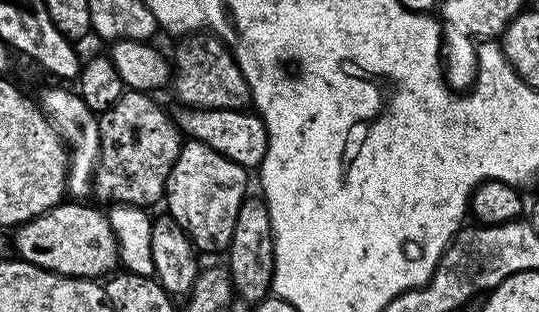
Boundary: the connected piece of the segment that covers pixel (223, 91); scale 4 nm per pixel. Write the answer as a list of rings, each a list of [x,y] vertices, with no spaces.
[[[190,34],[178,44],[181,45],[171,53],[171,89],[181,106],[245,110],[252,105],[253,95],[247,78],[224,40],[212,34]]]

